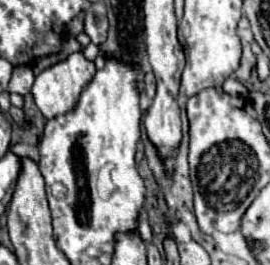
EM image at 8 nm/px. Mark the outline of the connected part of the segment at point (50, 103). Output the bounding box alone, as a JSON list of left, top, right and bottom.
[32,52,96,120]

